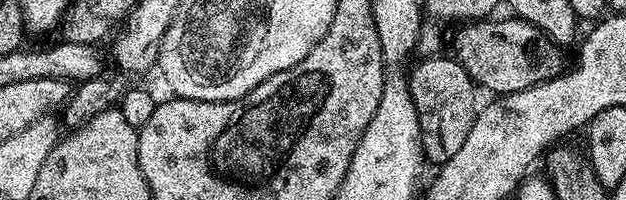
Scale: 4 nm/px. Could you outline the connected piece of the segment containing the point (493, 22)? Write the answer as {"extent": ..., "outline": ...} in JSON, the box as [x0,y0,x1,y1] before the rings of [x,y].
{"extent":[453,16,563,96],"outline":[[[517,16],[491,17],[489,20],[466,20],[454,34],[453,57],[468,72],[479,87],[491,90],[491,95],[501,96],[527,90],[537,82],[546,82],[563,73],[563,47],[547,38],[532,24]]]}

